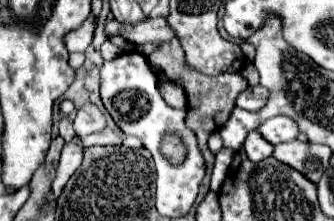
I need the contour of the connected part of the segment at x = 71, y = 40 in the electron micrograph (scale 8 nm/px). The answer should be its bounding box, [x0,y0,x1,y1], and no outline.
[66,16,94,52]

